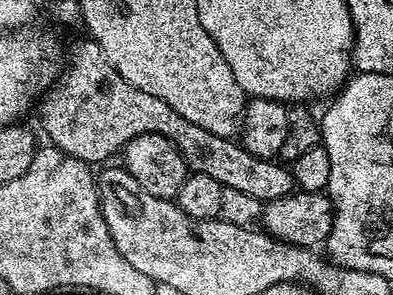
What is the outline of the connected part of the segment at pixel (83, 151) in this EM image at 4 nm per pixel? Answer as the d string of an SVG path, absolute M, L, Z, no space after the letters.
M83 38L71 52L69 50L68 63L62 75L41 97L41 104L42 128L46 131L47 138L50 139L47 141L61 152L66 152L74 158L80 158L85 164L101 165L106 162L101 162L101 160L106 160L109 156L116 155L117 152L119 155L132 138L140 134L158 132L176 145L190 172L208 174L208 178L216 178L216 182L220 182L223 188L244 190L244 194L252 194L252 198L263 202L284 198L295 191L295 173L291 169L289 172L284 165L278 164L282 162L277 159L262 160L259 156L252 155L247 148L242 147L237 139L212 134L212 130L204 130L201 126L188 122L188 118L176 114L176 110L172 110L168 102L160 102L160 98L152 98L152 94L144 94L144 90L136 90L136 86L124 82L124 78L120 78L120 74L116 74L114 67L104 58L95 40Z

